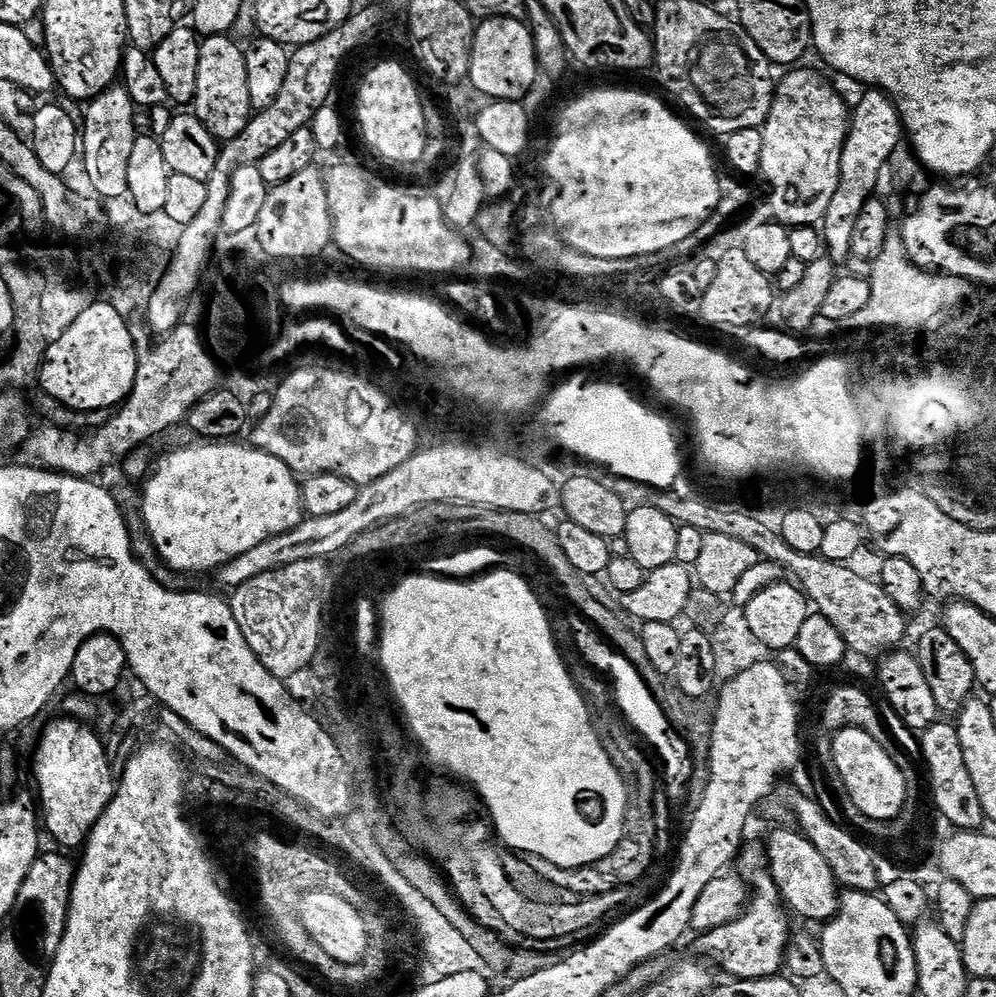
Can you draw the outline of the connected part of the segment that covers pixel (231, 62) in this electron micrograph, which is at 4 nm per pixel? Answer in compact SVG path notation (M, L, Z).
M231 35L207 37L200 45L200 57L198 58L198 90L194 101L194 115L200 119L202 126L210 130L210 134L217 142L227 142L238 138L242 130L250 123L254 115L254 109L250 102L250 85L246 82L246 58L245 49L239 48L232 41Z

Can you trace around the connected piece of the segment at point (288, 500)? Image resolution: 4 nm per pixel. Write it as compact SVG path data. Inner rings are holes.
M196 443L200 444L170 453L151 469L143 485L144 521L158 554L170 567L189 574L211 573L271 536L300 525L301 485L286 462L247 443Z

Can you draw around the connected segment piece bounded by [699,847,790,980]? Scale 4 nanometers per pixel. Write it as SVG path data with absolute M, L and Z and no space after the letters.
M745 847L738 857L739 864L738 875L751 889L748 907L734 922L713 932L703 933L699 937L700 944L729 972L729 977L757 980L775 976L785 967L785 952L790 937L789 913L769 871L768 857L763 847Z

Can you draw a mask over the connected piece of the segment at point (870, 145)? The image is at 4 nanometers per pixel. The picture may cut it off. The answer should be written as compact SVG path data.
M868 90L851 109L848 137L842 150L842 166L838 190L834 190L834 198L830 198L830 206L822 221L822 244L827 255L836 262L852 256L851 238L855 223L862 214L863 207L876 192L876 183L885 175L890 154L894 153L898 144L906 140L904 124L900 121L900 112L896 102L879 90Z

